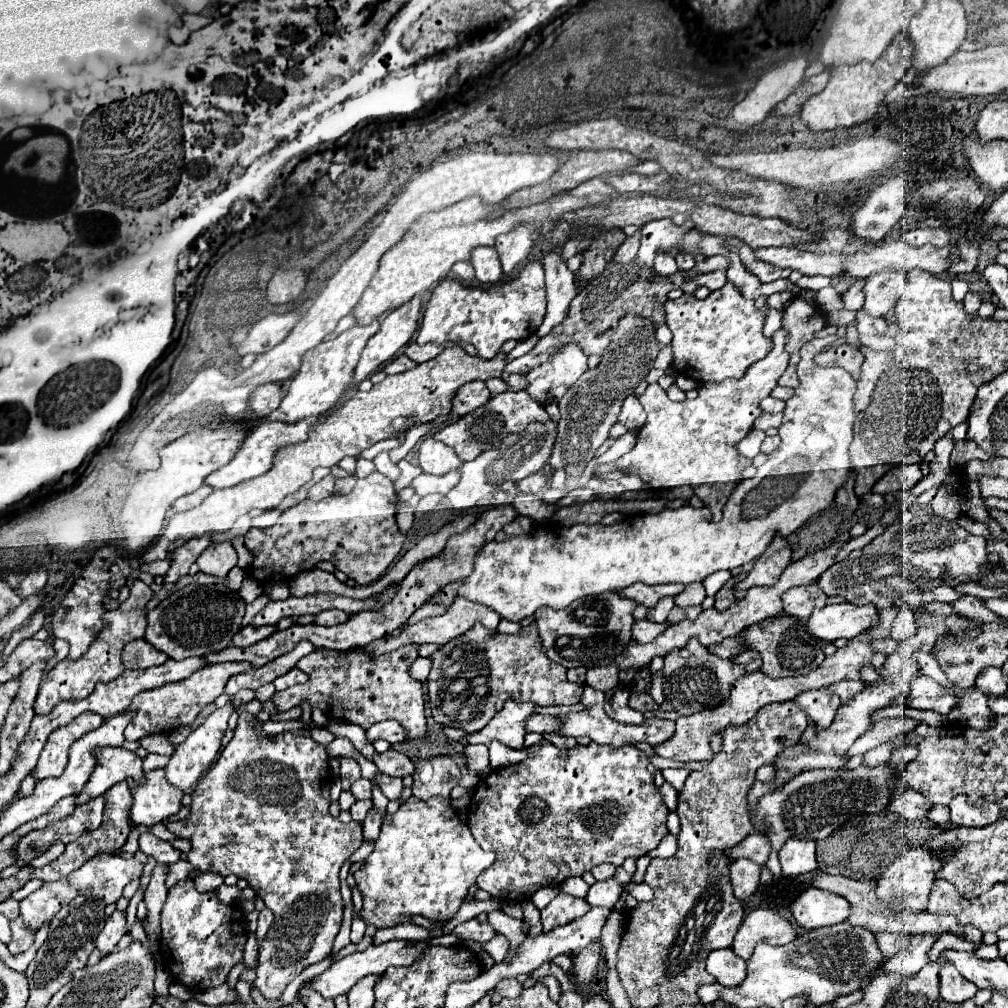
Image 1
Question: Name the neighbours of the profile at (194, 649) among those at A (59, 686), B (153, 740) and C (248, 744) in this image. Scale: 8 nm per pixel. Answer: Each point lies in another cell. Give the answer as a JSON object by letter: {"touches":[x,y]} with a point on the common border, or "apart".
{"A":{"touches":[146,625]},"B":"apart","C":"apart"}

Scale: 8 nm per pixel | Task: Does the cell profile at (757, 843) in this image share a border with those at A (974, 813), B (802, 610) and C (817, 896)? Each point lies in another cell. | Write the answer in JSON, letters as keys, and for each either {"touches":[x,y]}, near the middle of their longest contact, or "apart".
{"A":"apart","B":"apart","C":"apart"}

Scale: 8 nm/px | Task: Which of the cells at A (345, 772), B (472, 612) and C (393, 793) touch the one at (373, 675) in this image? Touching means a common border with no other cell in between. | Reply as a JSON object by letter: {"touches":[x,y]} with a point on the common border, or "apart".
{"A":"apart","B":{"touches":[388,651]},"C":"apart"}

